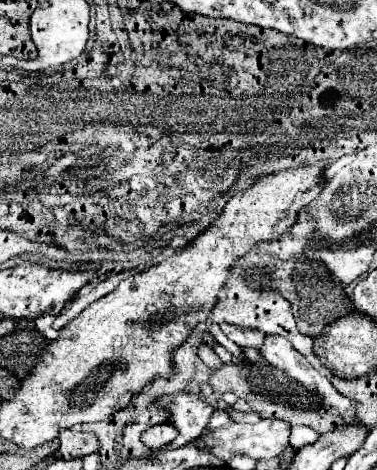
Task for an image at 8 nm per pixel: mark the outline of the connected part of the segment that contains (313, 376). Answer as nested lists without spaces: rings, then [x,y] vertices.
[[[267,336],[265,344],[259,350],[269,364],[285,372],[289,378],[293,378],[299,386],[309,392],[316,392],[321,399],[321,406],[325,410],[335,410],[337,416],[343,416],[347,410],[355,410],[357,402],[349,402],[343,394],[335,390],[335,386],[329,382],[329,378],[321,376],[303,354],[293,350],[293,346],[281,338],[281,336]]]

